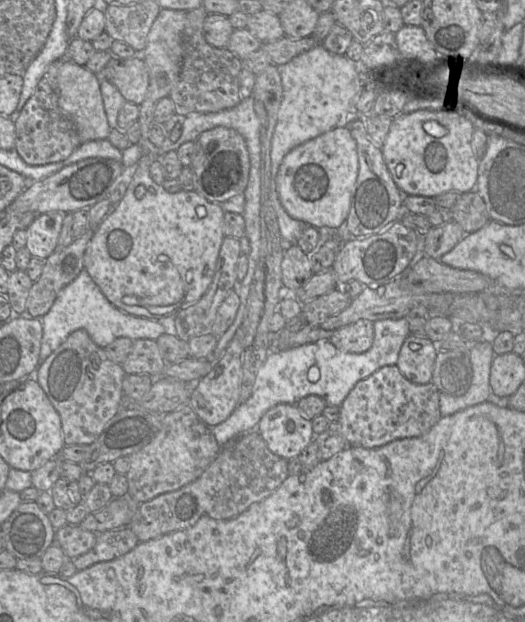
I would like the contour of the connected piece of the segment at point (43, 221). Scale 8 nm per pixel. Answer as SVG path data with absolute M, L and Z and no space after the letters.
M51 211L38 215L26 229L26 247L32 257L46 260L57 248L64 214Z

